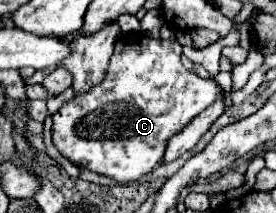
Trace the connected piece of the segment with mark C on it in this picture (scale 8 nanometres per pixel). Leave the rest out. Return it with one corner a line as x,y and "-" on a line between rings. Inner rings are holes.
144,32
120,36
114,46
114,54
110,58
104,80
92,90
74,96
56,114
52,114
52,144
58,148
58,152
76,166
108,176
120,184
136,182
144,174
152,172
152,168
160,164
168,140
182,132
194,116
204,112
216,100
226,98
226,92
214,78
204,80
186,70
180,62
180,54
182,46
174,38
154,40
148,38

